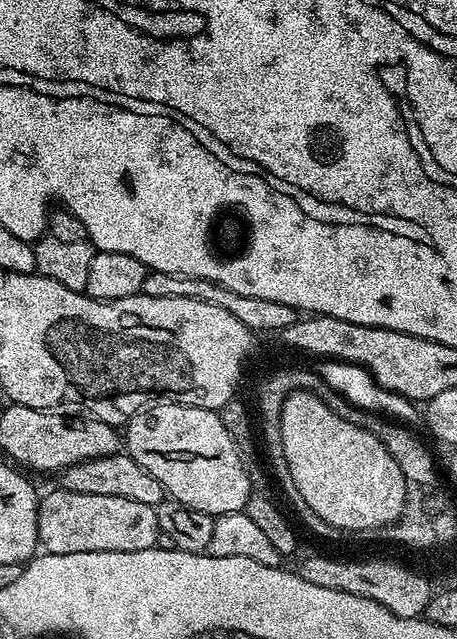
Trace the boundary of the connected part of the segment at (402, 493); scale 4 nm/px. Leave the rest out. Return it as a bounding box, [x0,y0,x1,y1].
[281,392,407,533]

